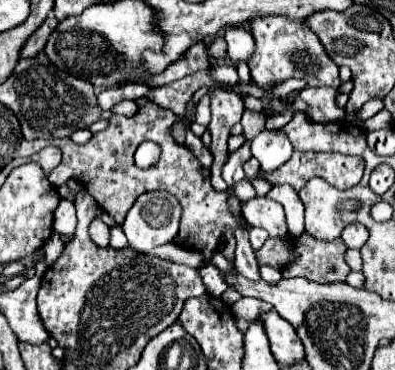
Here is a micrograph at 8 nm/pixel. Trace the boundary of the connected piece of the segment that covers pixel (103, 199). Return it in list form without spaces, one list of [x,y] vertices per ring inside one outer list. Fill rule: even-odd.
[[[144,104],[144,106],[140,106],[140,112],[132,118],[114,114],[110,118],[110,126],[102,132],[96,132],[88,144],[80,146],[80,144],[72,142],[70,138],[32,140],[32,142],[22,140],[18,154],[22,157],[30,157],[38,150],[42,150],[44,146],[50,146],[50,144],[60,146],[64,156],[62,156],[60,166],[56,166],[56,170],[50,172],[50,182],[54,186],[62,186],[68,180],[80,182],[88,190],[88,194],[98,202],[98,206],[104,208],[114,218],[116,224],[124,222],[126,212],[130,210],[130,206],[134,204],[134,200],[140,194],[144,194],[148,190],[166,190],[166,192],[174,194],[176,200],[180,202],[182,218],[180,218],[180,232],[172,242],[180,248],[192,246],[194,252],[200,252],[204,256],[204,260],[212,260],[214,252],[218,252],[218,248],[222,244],[224,230],[234,232],[238,227],[248,225],[242,214],[232,214],[232,210],[228,206],[230,194],[234,194],[241,204],[244,204],[244,202],[256,198],[256,190],[252,188],[248,178],[234,184],[230,192],[214,190],[210,184],[208,168],[204,168],[186,146],[180,146],[170,138],[172,120],[178,120],[176,114],[172,114],[172,110]],[[144,140],[152,140],[162,146],[162,156],[160,156],[158,164],[154,164],[148,170],[140,170],[134,164],[134,152],[136,152],[138,144],[142,144]]]

